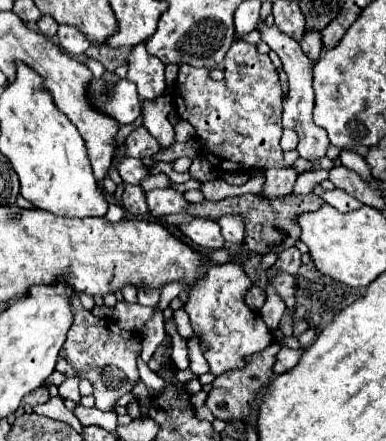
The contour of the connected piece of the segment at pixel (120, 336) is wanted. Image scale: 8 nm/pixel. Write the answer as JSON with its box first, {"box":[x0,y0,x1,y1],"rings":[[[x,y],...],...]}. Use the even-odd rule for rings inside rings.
{"box":[57,299,141,411],"rings":[[[71,299],[73,309],[73,327],[67,333],[65,345],[59,351],[57,371],[71,375],[81,375],[81,379],[89,379],[93,383],[95,407],[101,411],[115,411],[117,399],[129,395],[139,379],[137,359],[141,355],[141,337],[133,331],[125,331],[115,323],[105,325],[105,321],[91,315],[91,311],[83,309],[79,299]]]}

